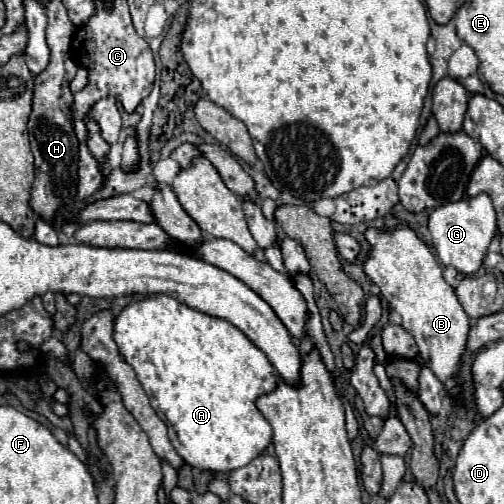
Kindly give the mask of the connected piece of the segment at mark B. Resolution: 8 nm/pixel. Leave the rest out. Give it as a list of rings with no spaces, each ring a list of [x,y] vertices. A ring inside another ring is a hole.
[[[368,227],[364,239],[370,245],[362,263],[364,273],[380,287],[380,293],[390,307],[400,313],[402,327],[416,339],[424,363],[440,381],[446,381],[458,371],[466,335],[470,331],[470,319],[458,303],[454,289],[444,281],[442,265],[438,263],[434,251],[410,227]]]

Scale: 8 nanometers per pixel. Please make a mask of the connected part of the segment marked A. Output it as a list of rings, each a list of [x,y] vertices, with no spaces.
[[[150,295],[132,301],[114,321],[118,353],[132,365],[150,405],[166,421],[168,437],[178,455],[196,469],[230,473],[258,457],[272,439],[272,427],[256,407],[256,399],[276,387],[276,371],[268,357],[232,323],[196,311],[170,295]]]

